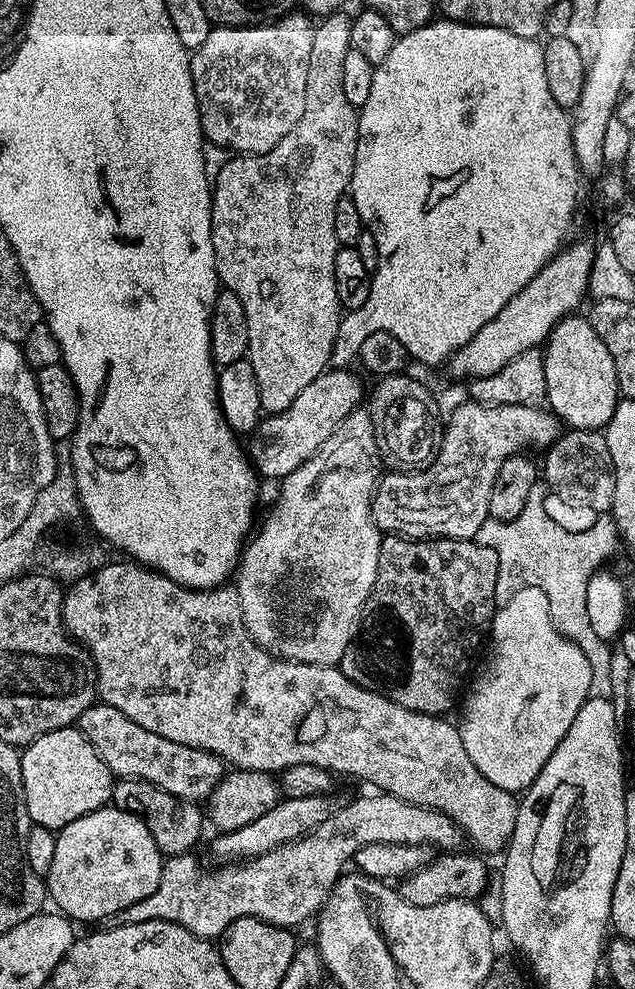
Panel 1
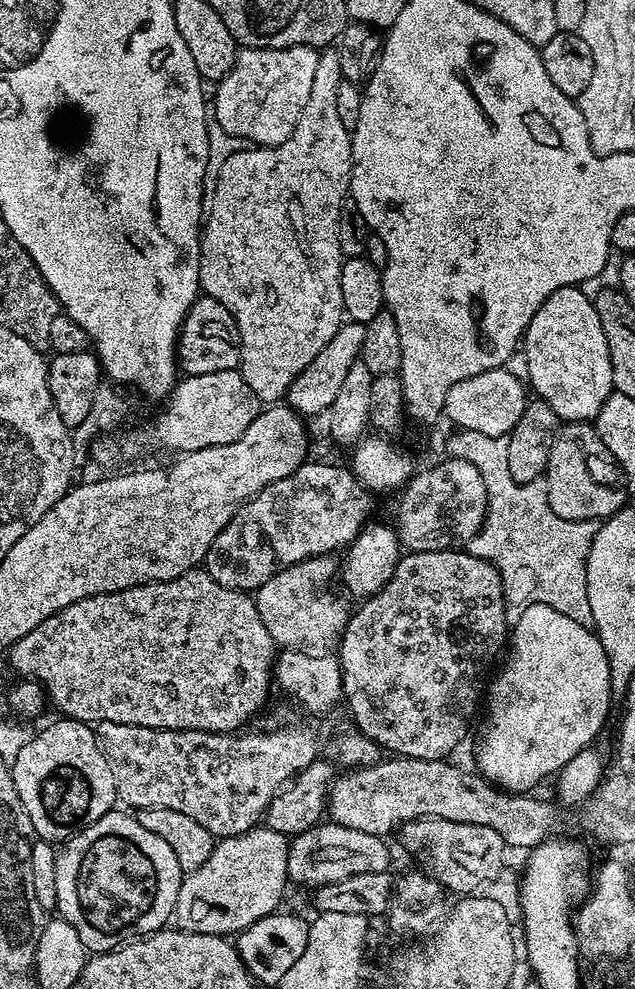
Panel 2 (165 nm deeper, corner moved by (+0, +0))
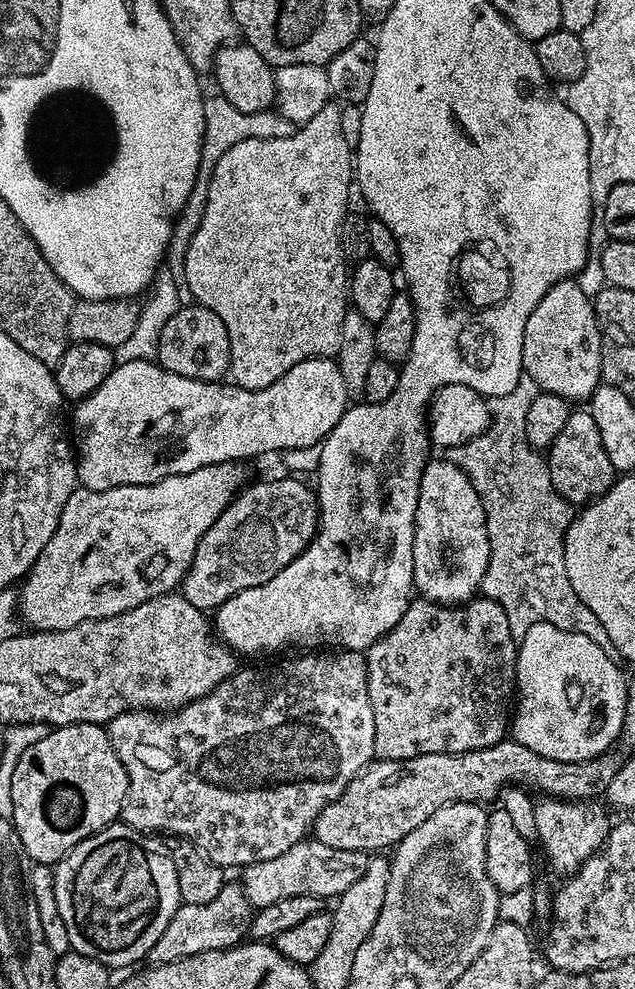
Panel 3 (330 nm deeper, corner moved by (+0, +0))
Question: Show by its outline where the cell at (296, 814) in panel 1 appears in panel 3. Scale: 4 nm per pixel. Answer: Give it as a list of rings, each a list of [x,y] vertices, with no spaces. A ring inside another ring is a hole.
[[[225,882],[212,902],[181,903],[174,918],[170,918],[170,926],[166,926],[162,938],[154,942],[150,953],[151,959],[158,964],[169,964],[181,956],[202,954],[206,950],[233,948],[248,936],[248,923],[252,921],[253,911],[243,887],[239,883]]]

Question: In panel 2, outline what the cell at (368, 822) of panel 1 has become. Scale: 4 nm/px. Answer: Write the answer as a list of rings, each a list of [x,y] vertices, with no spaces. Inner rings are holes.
[[[433,816],[410,820],[399,829],[398,836],[404,839],[404,848],[421,860],[429,875],[444,885],[449,893],[472,894],[483,884],[488,884],[504,868],[504,839],[490,826],[478,826],[466,822],[450,822]]]

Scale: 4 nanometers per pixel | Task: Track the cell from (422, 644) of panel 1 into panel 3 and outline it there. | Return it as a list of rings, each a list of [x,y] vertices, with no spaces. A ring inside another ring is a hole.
[[[412,598],[408,609],[398,618],[396,625],[382,638],[378,638],[366,650],[368,664],[368,693],[370,710],[374,710],[374,757],[378,760],[409,760],[422,754],[442,754],[443,752],[473,752],[479,748],[489,748],[505,739],[510,728],[510,713],[514,708],[516,692],[516,649],[517,633],[506,618],[506,609],[496,600],[473,598],[459,606],[435,604],[433,600]]]

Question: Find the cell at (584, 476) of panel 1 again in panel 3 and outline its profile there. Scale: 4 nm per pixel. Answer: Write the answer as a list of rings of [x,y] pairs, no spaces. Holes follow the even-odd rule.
[[[573,410],[566,418],[566,426],[558,433],[558,438],[546,449],[550,482],[556,494],[573,506],[591,504],[618,479],[618,473],[602,446],[602,434],[594,423],[591,411]]]

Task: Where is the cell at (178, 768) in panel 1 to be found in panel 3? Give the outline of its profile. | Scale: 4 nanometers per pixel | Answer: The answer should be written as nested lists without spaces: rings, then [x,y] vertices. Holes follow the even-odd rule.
[[[320,650],[315,654],[296,654],[293,660],[284,660],[281,664],[272,664],[269,668],[244,668],[233,671],[231,676],[222,681],[218,686],[214,686],[214,690],[210,690],[210,694],[206,694],[202,698],[198,698],[194,702],[190,702],[185,708],[178,708],[171,712],[158,712],[155,710],[120,710],[109,719],[106,727],[108,737],[114,746],[114,750],[118,754],[118,758],[122,762],[122,766],[128,775],[128,789],[126,790],[126,798],[122,802],[122,810],[119,819],[123,823],[128,824],[131,828],[136,828],[145,834],[157,834],[156,832],[172,832],[173,837],[189,840],[190,843],[196,845],[213,864],[220,865],[221,869],[237,868],[243,870],[249,864],[254,862],[266,862],[270,858],[278,858],[278,854],[286,854],[286,850],[290,850],[290,846],[294,846],[299,840],[305,839],[311,833],[312,823],[318,818],[318,814],[322,814],[322,810],[330,802],[334,802],[346,790],[346,786],[351,780],[359,776],[374,759],[374,710],[370,710],[370,694],[368,693],[368,664],[364,652],[350,652],[347,650]]]

